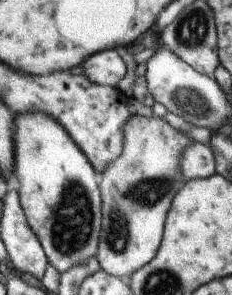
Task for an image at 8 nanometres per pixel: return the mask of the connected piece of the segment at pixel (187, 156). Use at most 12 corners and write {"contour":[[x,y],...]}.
{"contour":[[201,143],[183,150],[179,162],[184,181],[215,172],[211,150]]}

